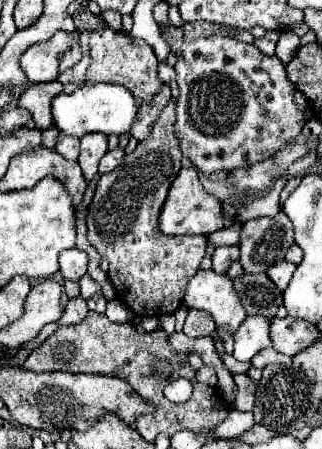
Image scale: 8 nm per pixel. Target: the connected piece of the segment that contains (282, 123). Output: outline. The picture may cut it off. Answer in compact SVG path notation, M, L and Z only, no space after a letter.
M227 36L197 40L171 38L169 44L177 56L175 70L179 84L175 136L179 138L183 156L189 158L203 176L211 176L219 170L231 172L263 162L279 148L285 148L289 142L295 142L301 136L305 114L295 104L295 86L289 82L285 64L277 56L265 56L253 44L245 44Z

